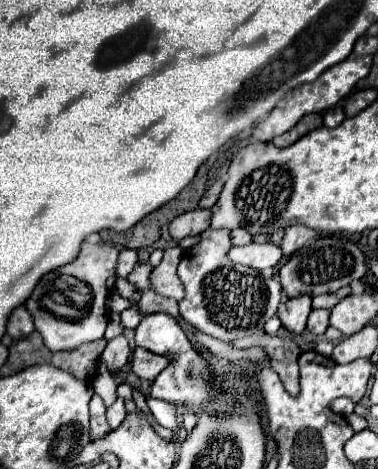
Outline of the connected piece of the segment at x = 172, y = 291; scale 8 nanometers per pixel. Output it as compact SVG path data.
M179 247L165 249L163 261L151 271L151 289L163 297L171 297L175 301L183 299L183 283L177 277L177 265L181 261L183 251Z

